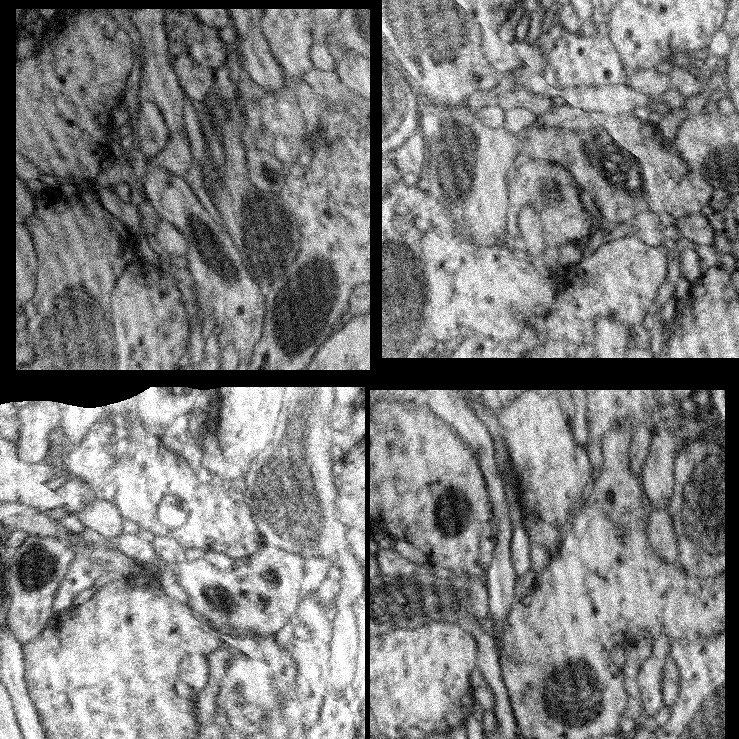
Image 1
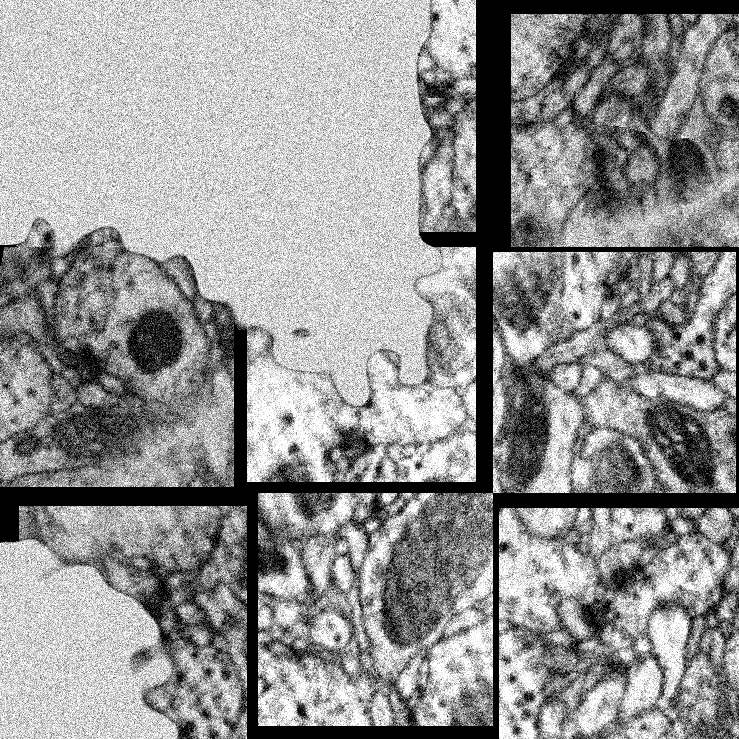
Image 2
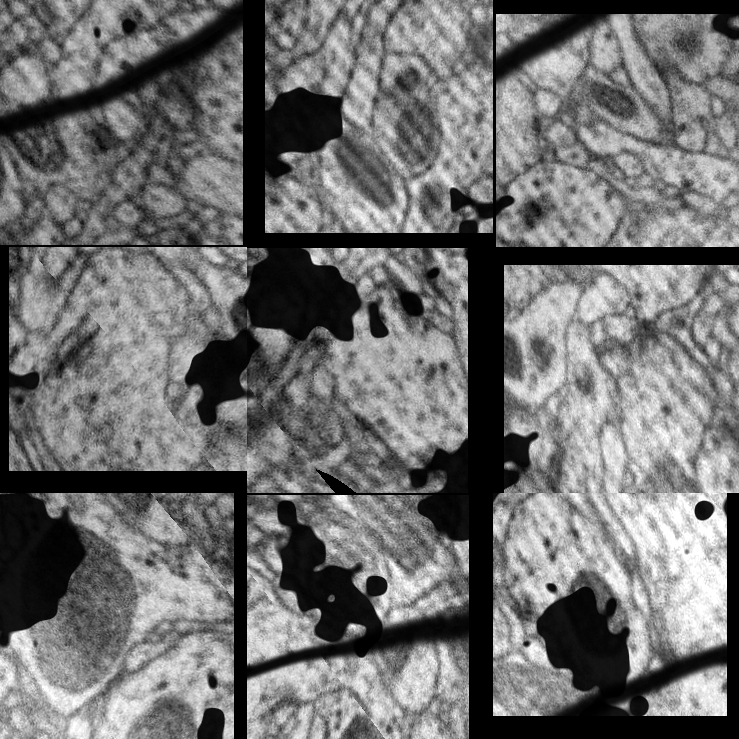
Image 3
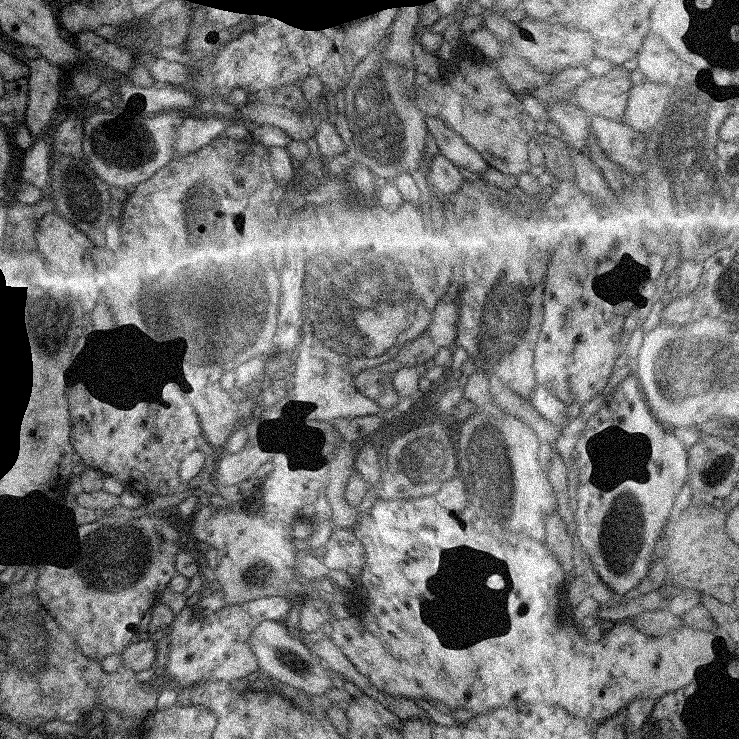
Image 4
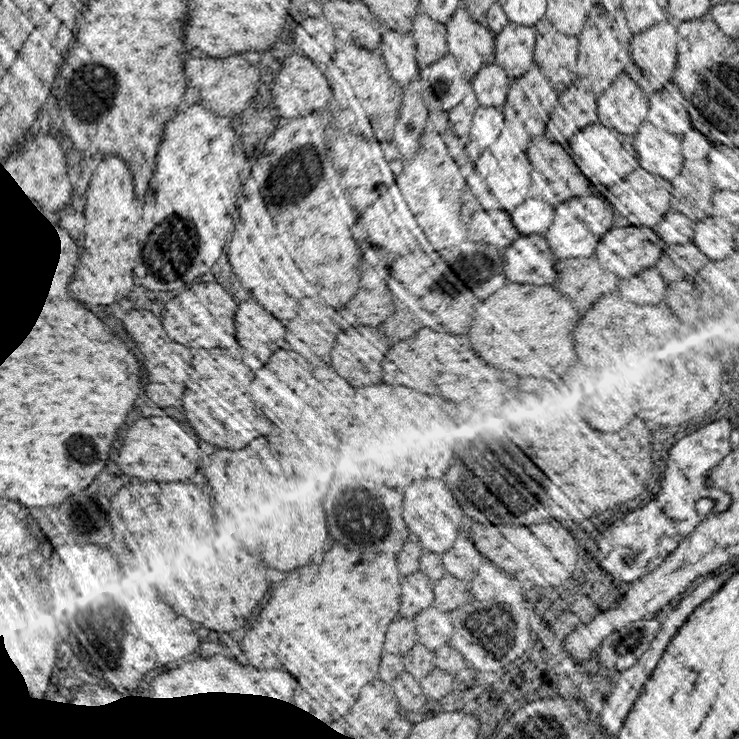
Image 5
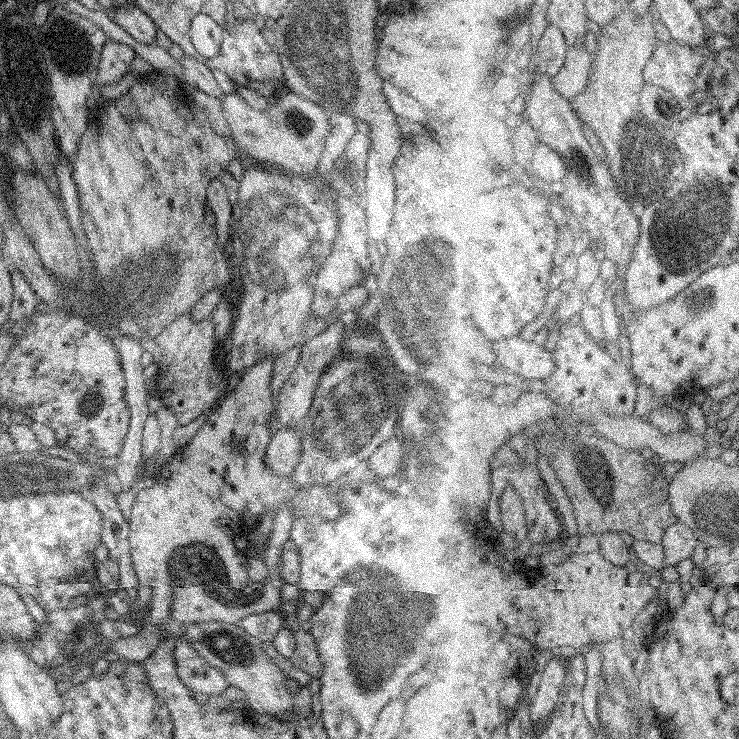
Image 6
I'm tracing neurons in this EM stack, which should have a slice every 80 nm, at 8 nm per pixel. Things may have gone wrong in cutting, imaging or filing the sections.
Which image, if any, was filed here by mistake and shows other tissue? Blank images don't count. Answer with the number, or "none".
5

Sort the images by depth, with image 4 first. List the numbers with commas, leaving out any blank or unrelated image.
4, 6, 1, 2, 3

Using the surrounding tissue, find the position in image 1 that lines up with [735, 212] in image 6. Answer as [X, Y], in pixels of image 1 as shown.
[352, 273]

